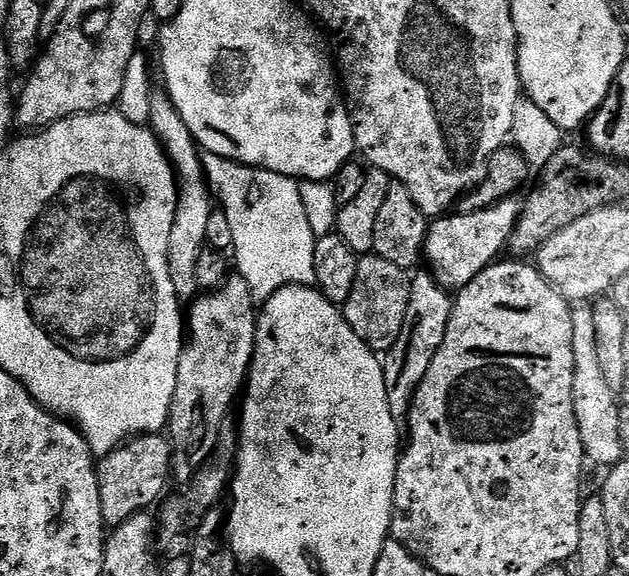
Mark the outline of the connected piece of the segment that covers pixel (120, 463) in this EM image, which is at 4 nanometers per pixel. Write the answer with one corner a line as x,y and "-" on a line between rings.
164,433
139,434
104,455
96,468
101,515
106,527
116,528
131,520
131,516
148,511
162,501
165,485
171,482
173,447

